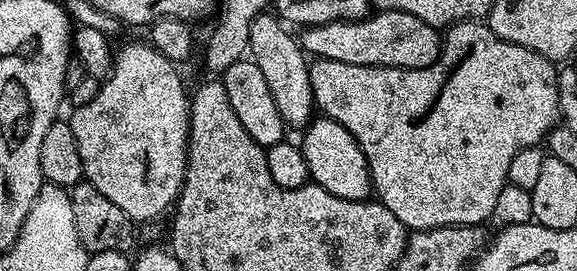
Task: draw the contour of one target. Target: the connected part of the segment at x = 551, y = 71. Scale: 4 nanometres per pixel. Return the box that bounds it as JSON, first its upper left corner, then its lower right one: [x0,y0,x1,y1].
[308,21,561,231]

